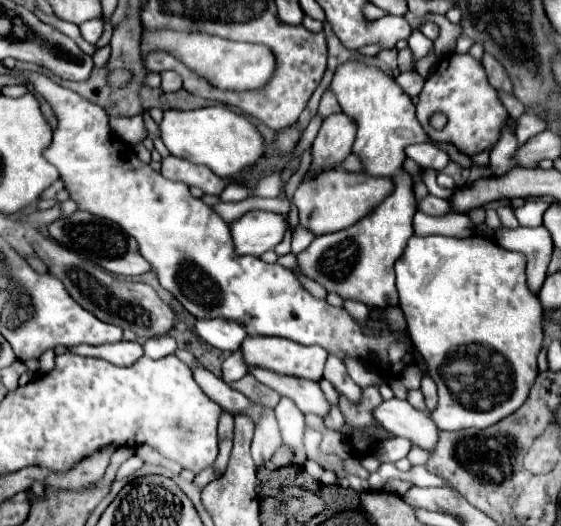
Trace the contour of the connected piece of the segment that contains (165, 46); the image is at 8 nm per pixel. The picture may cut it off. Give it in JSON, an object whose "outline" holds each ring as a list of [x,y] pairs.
{"outline":[[[154,30],[142,32],[140,38],[140,56],[144,60],[146,54],[154,50],[168,50],[174,58],[182,60],[182,64],[202,76],[210,86],[220,90],[234,90],[234,92],[250,92],[260,90],[262,84],[272,78],[274,74],[274,54],[268,46],[262,44],[246,44],[246,42],[232,42],[226,38],[202,34],[202,32],[174,32],[174,30]]]}

